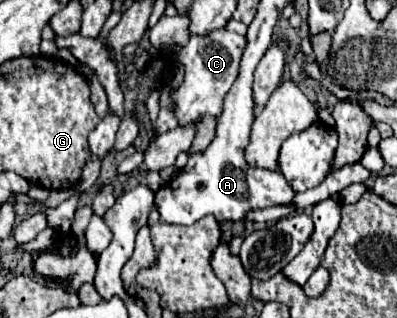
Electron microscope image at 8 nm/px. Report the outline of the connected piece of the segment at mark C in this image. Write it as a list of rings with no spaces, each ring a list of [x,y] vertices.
[[[215,29],[209,35],[193,35],[191,41],[179,51],[179,63],[185,67],[185,79],[175,91],[175,115],[179,125],[189,125],[197,117],[203,121],[197,127],[197,137],[191,145],[191,153],[203,151],[215,137],[215,117],[221,113],[223,99],[237,77],[237,65],[245,49],[245,37],[227,29]]]

